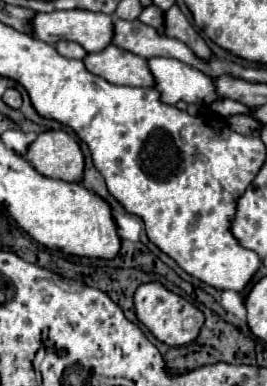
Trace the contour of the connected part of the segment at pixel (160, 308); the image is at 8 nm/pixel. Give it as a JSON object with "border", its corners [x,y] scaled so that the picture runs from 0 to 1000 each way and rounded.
{"border":[[[547,733],[509,749],[502,806],[509,806],[509,821],[562,852],[562,863],[592,883],[607,883],[637,899],[674,899],[674,894],[704,894],[712,883],[727,883],[764,837],[764,816],[749,801],[712,790],[674,764],[652,764],[644,754],[614,749],[599,733]]]}

